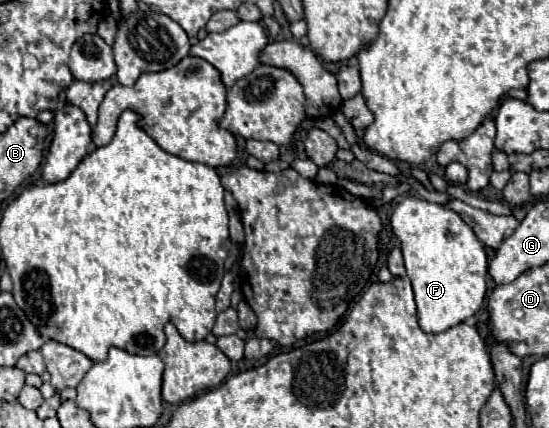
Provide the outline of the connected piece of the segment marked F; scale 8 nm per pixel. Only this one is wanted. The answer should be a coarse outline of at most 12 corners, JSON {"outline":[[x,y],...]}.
{"outline":[[393,210],[423,332],[481,310],[487,254],[457,212]]}

